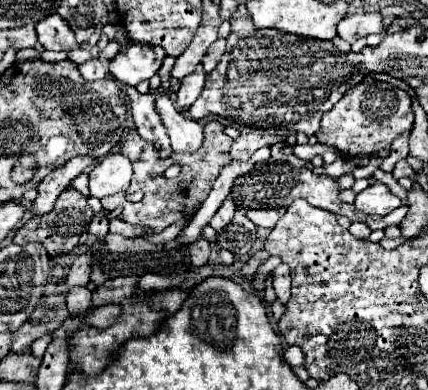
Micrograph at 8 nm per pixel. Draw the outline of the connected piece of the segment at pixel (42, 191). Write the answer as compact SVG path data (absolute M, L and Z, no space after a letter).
M72 157L72 161L66 161L66 165L62 165L60 169L52 169L38 185L38 197L32 205L34 215L48 213L58 195L69 186L70 181L82 171L88 171L88 167L92 167L96 161L96 157Z

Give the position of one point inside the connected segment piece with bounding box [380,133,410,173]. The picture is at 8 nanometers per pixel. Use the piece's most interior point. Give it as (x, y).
(399, 147)

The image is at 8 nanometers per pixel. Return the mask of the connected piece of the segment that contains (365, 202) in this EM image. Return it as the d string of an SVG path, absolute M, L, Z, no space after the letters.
M376 181L356 195L354 205L364 215L388 215L390 211L400 207L402 201L384 183Z

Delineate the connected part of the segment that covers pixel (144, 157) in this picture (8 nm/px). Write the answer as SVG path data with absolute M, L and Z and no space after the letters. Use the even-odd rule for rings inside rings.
M206 121L204 123L204 143L198 151L174 153L174 155L162 159L160 149L156 145L148 145L148 141L144 141L138 135L136 127L130 127L130 129L126 129L124 139L118 143L118 151L130 159L130 163L134 167L134 177L132 177L130 187L126 192L102 198L102 207L106 211L118 209L120 211L118 219L124 223L142 225L148 233L160 233L166 227L170 227L172 223L186 219L186 215L190 215L196 207L200 207L204 203L204 199L210 193L212 183L220 175L222 167L226 167L232 161L230 147L232 147L232 139L228 135L224 135L224 125L220 121ZM172 163L180 163L182 171L176 179L166 179L164 171ZM136 191L142 191L144 197L138 203L128 201L128 195Z

